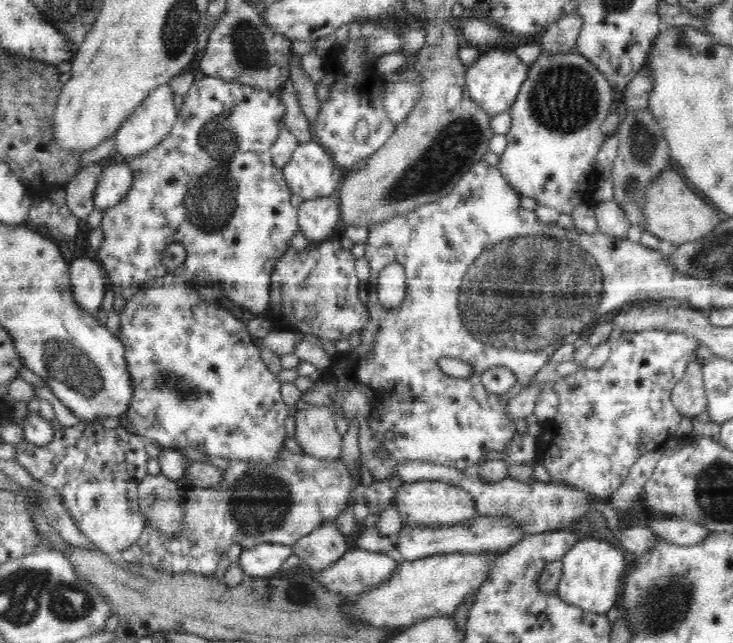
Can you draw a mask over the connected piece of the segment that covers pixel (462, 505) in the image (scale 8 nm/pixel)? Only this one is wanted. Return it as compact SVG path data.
M416 481L404 483L396 492L395 504L407 528L448 528L477 517L472 495L462 487L447 486L442 481Z

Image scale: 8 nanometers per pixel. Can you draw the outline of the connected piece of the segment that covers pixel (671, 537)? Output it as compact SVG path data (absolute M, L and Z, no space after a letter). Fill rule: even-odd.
M662 516L662 520L649 522L648 528L654 535L677 546L694 546L712 534L703 524L671 516L668 518Z

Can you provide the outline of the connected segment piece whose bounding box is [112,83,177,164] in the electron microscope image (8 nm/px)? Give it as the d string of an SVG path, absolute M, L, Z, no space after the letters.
M170 83L152 90L145 98L146 100L124 120L124 124L115 132L115 146L112 153L120 154L124 163L127 164L131 158L139 157L160 144L171 131L172 126L176 124L177 110L173 104L174 96Z

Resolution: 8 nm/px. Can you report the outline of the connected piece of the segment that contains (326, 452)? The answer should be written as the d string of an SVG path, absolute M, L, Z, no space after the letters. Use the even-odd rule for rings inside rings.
M322 406L297 410L292 436L303 453L327 460L341 458L343 436L336 430L334 414Z

